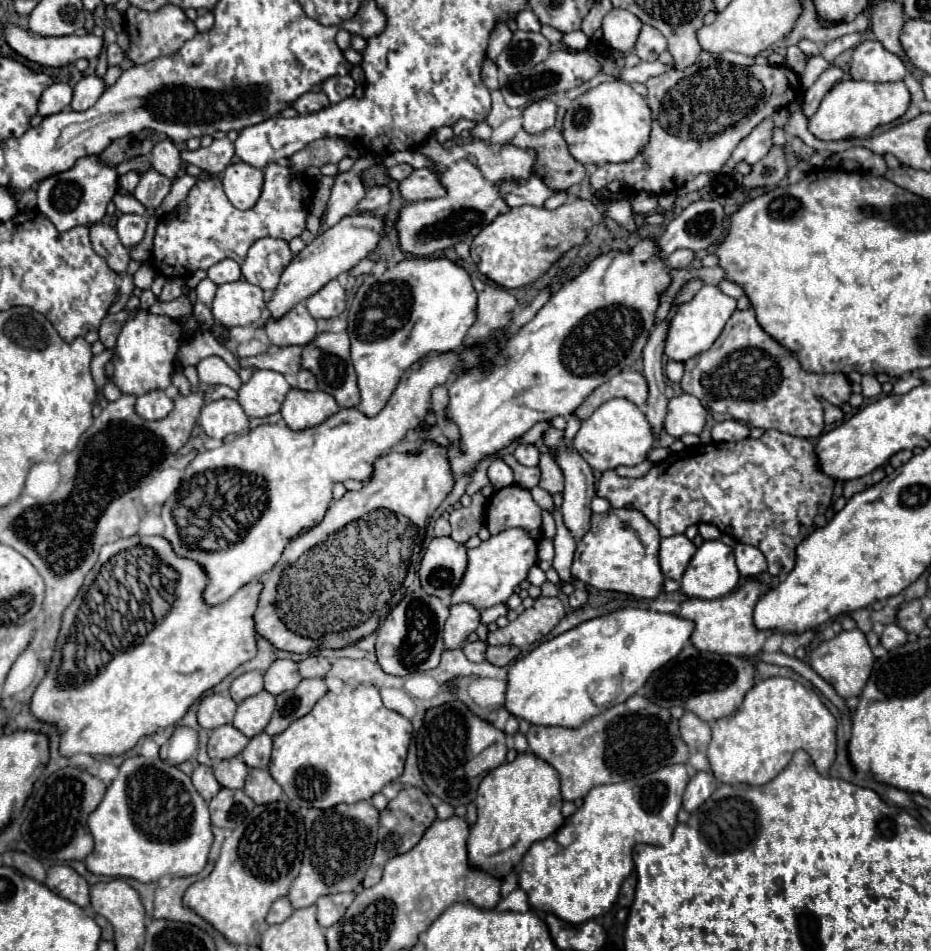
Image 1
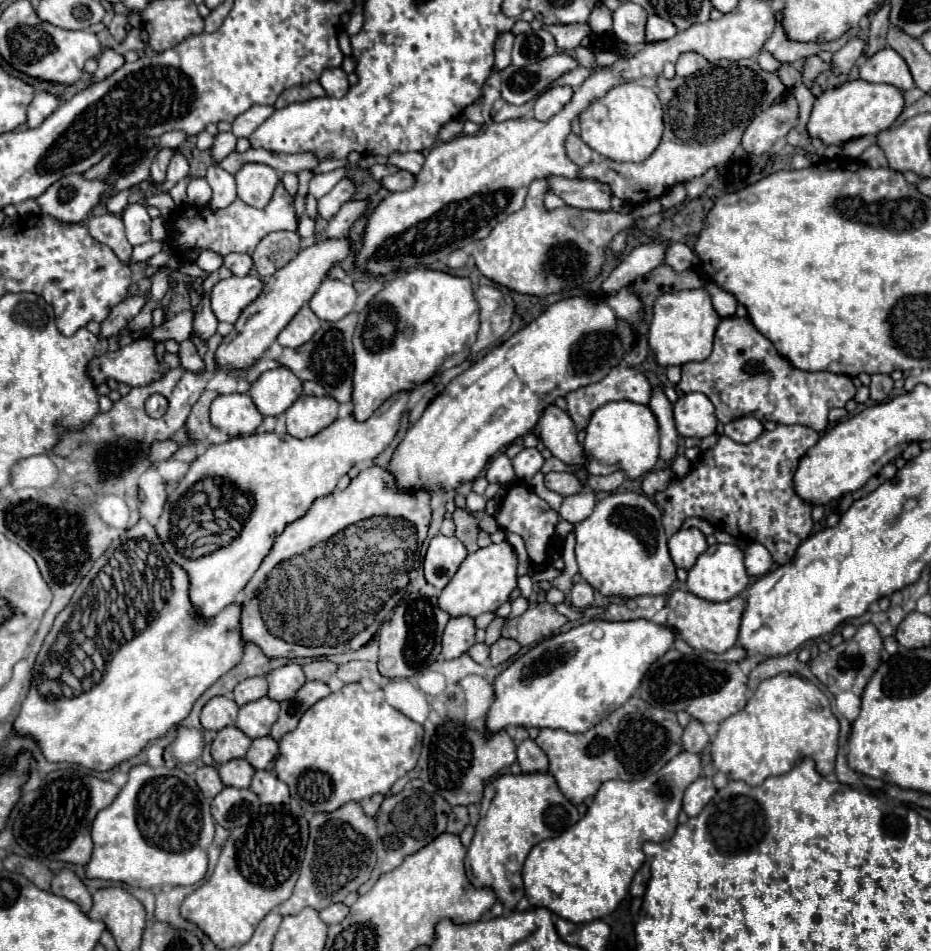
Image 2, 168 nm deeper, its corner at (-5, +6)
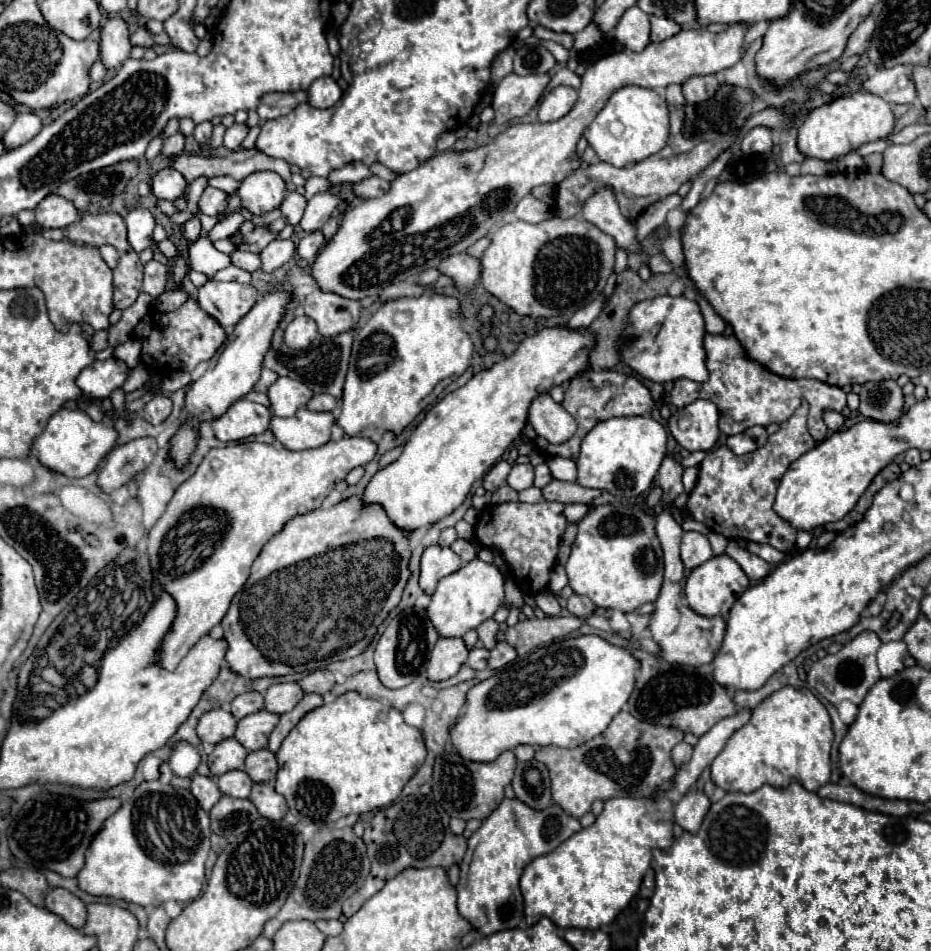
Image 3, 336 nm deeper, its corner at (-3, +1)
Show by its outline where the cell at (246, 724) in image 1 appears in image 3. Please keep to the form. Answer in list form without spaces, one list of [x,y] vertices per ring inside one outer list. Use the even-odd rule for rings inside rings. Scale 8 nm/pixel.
[[[260,711],[260,713],[252,713],[244,719],[238,721],[236,725],[236,733],[234,739],[246,749],[246,751],[258,751],[264,749],[268,743],[268,737],[272,733],[272,729],[278,723],[278,715],[276,713],[268,713],[268,711]]]

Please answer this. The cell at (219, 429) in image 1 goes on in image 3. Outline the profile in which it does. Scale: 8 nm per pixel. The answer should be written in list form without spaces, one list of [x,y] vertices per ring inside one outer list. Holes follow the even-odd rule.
[[[238,399],[224,417],[212,423],[212,429],[220,441],[240,441],[264,433],[270,425],[270,417],[270,409],[264,405]]]

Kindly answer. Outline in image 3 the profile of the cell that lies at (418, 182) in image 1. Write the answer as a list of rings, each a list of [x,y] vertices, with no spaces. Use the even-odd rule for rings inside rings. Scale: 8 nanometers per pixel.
[[[370,175],[366,179],[362,179],[360,183],[354,183],[352,185],[352,191],[356,197],[362,197],[362,199],[370,199],[370,197],[380,197],[380,193],[386,193],[388,191],[388,181],[376,177],[376,175]]]

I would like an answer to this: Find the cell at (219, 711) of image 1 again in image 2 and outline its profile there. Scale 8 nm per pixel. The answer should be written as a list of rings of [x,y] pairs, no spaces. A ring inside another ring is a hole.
[[[214,696],[206,702],[200,714],[200,722],[206,730],[222,730],[236,722],[238,704],[230,696]]]

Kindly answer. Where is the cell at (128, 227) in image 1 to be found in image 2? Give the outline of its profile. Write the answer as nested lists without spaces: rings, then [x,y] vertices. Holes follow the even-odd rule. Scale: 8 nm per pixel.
[[[128,204],[122,212],[126,236],[132,246],[150,242],[150,216],[144,204]]]

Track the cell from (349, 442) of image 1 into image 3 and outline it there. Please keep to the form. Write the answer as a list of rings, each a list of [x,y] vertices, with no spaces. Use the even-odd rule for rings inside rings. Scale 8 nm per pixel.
[[[344,437],[336,443],[326,443],[316,449],[288,451],[280,445],[238,443],[210,449],[198,465],[196,473],[184,481],[170,499],[164,515],[148,533],[148,559],[154,579],[176,603],[176,617],[170,631],[164,635],[160,651],[160,667],[172,671],[180,659],[196,645],[198,639],[210,633],[228,611],[232,597],[244,587],[250,565],[260,555],[262,547],[282,531],[296,515],[310,513],[322,505],[328,491],[342,481],[354,467],[366,465],[376,455],[376,443],[364,437]]]

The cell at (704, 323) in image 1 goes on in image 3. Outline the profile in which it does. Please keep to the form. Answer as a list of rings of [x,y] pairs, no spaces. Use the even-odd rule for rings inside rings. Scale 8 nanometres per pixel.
[[[664,295],[640,301],[640,305],[634,305],[630,309],[626,327],[616,341],[616,349],[620,353],[620,361],[624,361],[632,371],[648,381],[666,383],[684,377],[704,383],[708,381],[708,369],[704,363],[706,353],[702,347],[704,335],[706,329],[698,303],[686,297]]]

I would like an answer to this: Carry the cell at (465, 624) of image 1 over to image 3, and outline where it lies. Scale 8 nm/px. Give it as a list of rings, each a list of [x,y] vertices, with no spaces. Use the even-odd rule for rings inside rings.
[[[440,637],[434,645],[426,669],[428,681],[444,681],[448,677],[454,677],[458,669],[466,663],[468,649],[462,639],[446,639]]]

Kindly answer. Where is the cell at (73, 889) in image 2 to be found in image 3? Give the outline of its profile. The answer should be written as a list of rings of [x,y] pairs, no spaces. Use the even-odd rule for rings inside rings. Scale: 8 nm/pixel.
[[[52,889],[46,895],[46,909],[62,917],[74,929],[82,929],[86,923],[86,905],[66,889]]]

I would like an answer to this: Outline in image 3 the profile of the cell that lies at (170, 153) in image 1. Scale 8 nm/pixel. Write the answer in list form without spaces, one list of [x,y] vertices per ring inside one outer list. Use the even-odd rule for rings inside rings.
[[[172,167],[158,171],[152,179],[152,193],[156,195],[156,199],[176,201],[186,193],[186,189],[188,189],[186,179],[182,177],[182,173],[178,173]]]

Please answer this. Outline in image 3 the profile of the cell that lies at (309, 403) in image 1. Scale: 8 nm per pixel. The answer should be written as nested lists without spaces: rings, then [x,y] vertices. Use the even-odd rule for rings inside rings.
[[[302,407],[292,417],[272,417],[270,431],[286,449],[302,451],[326,445],[332,425],[332,413],[312,413]]]

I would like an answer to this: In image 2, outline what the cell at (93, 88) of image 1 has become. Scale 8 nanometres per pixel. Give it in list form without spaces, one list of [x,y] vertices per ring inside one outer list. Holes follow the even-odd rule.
[[[106,48],[98,60],[98,70],[92,74],[92,80],[94,82],[100,82],[104,78],[108,78],[110,74],[114,74],[120,66],[124,64],[124,58],[120,54],[116,54],[114,50]]]

